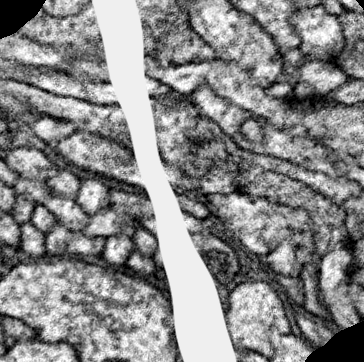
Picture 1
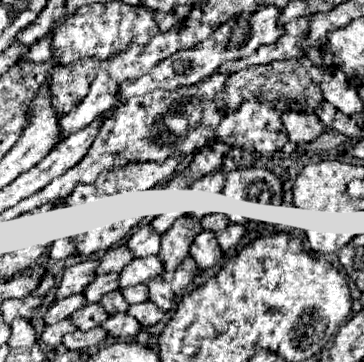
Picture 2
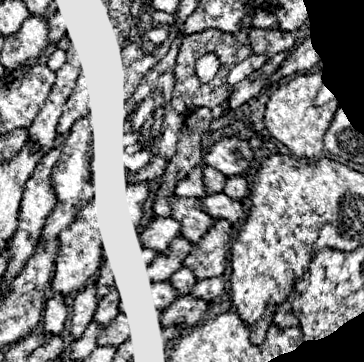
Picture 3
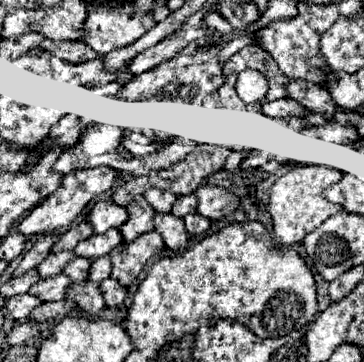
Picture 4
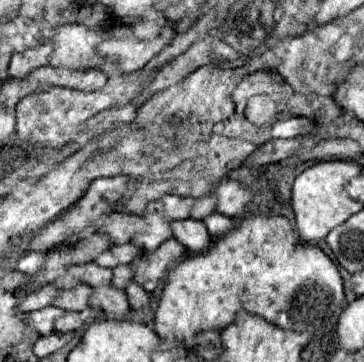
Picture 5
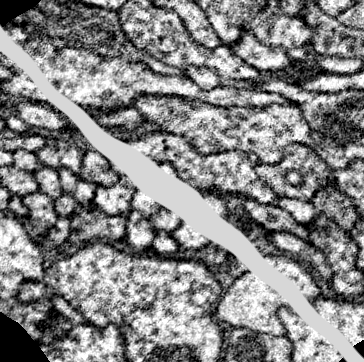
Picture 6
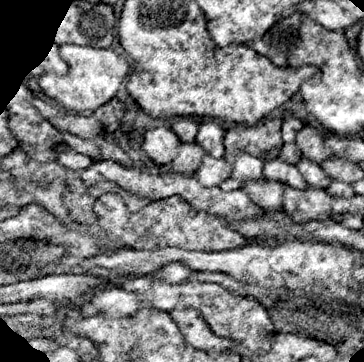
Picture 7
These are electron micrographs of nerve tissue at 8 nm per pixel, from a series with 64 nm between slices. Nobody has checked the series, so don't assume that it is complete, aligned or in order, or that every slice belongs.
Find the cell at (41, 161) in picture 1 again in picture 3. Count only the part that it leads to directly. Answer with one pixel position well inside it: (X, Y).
(87, 301)

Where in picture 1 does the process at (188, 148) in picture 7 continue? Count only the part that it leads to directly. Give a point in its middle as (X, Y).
(145, 243)

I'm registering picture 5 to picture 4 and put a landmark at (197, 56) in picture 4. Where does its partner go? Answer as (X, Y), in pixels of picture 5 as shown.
(206, 83)

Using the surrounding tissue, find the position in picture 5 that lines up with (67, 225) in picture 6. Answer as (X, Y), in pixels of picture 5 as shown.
(135, 283)

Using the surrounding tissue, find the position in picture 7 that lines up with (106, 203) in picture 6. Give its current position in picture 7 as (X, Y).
(248, 159)

